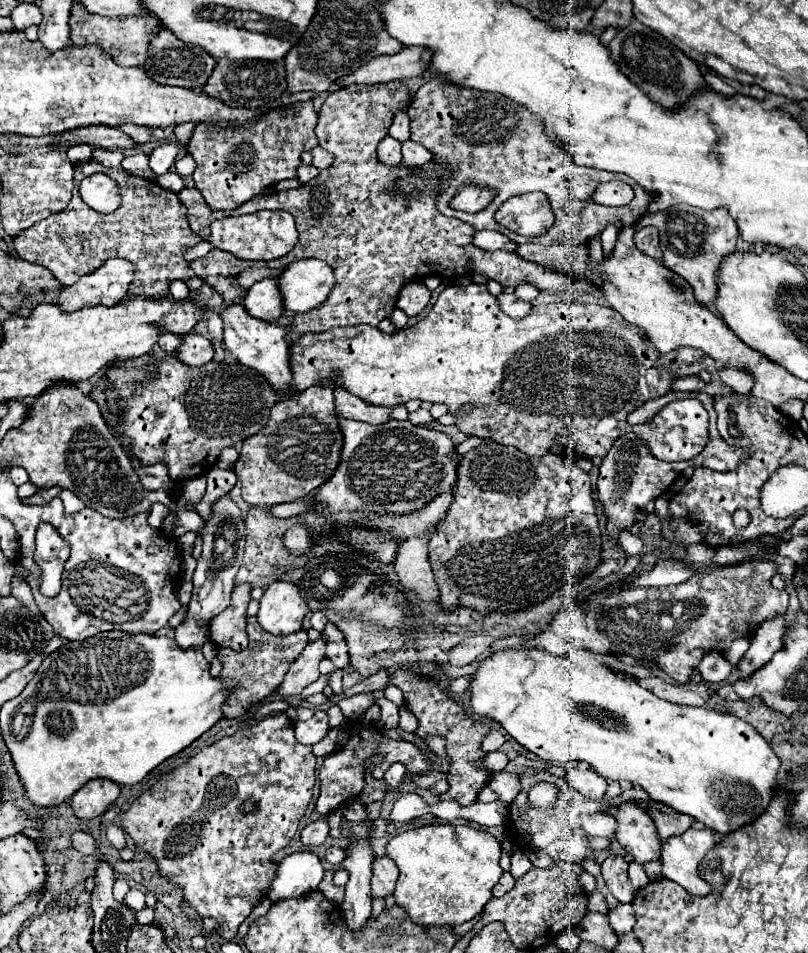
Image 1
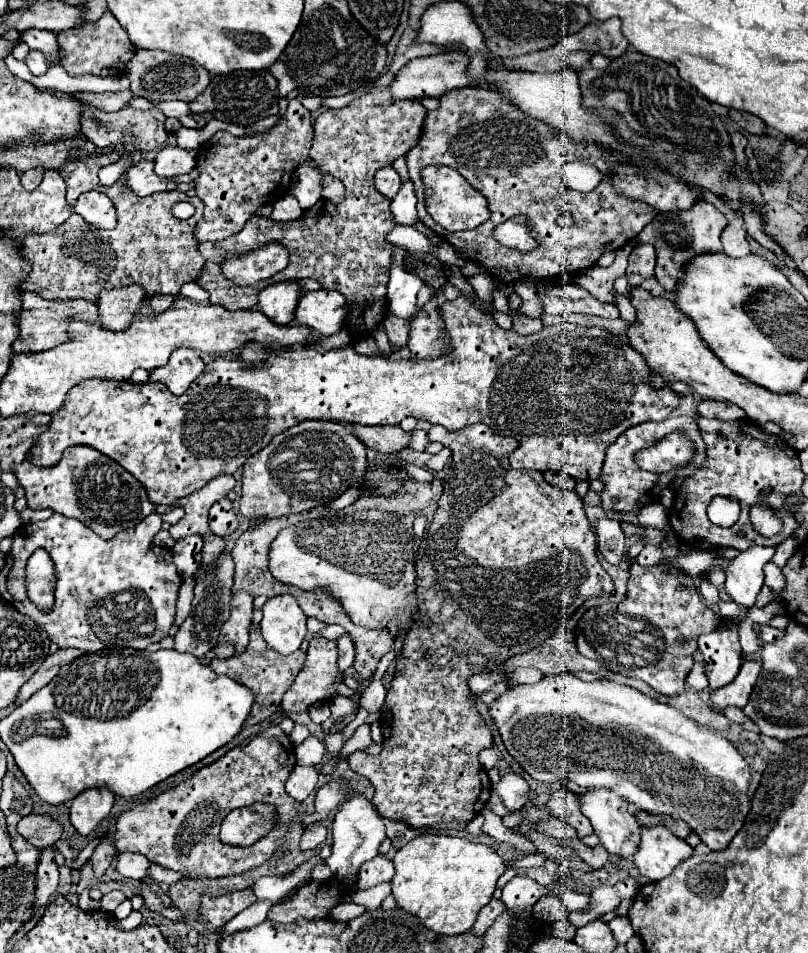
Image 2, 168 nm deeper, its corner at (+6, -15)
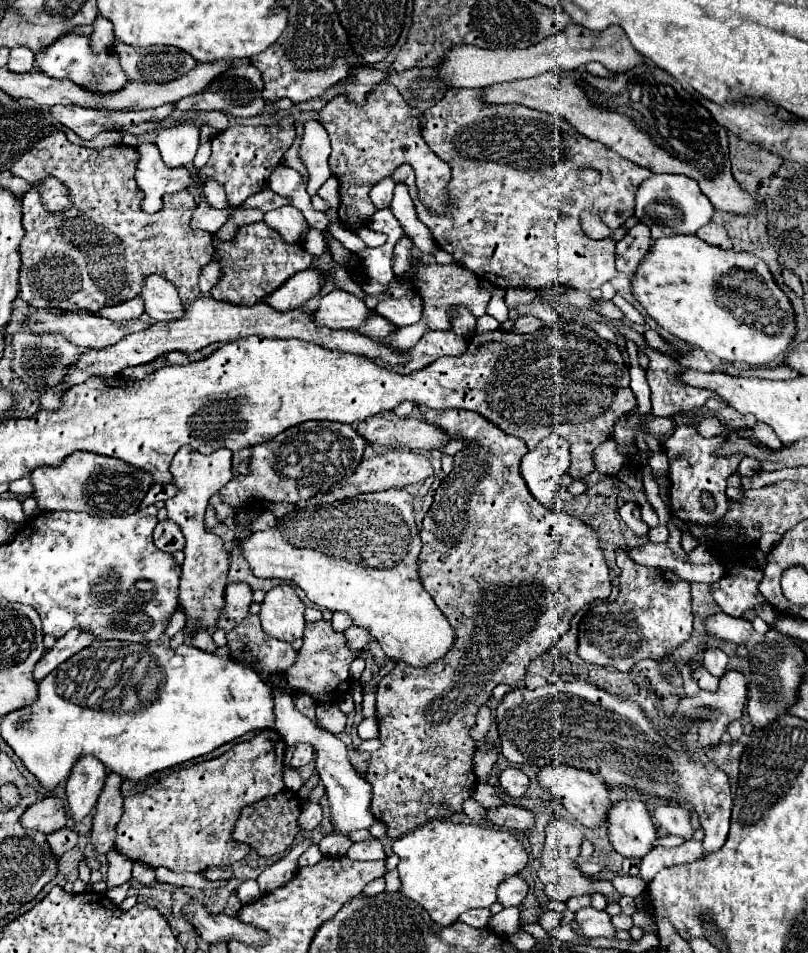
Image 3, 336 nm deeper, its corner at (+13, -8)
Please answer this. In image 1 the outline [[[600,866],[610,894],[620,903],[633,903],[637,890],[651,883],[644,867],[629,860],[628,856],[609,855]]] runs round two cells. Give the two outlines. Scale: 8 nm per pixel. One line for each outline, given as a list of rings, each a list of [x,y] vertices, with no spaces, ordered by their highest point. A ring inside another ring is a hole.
[[[609,855],[601,864],[601,875],[605,879],[610,894],[620,903],[633,903],[637,889],[631,884],[628,875],[628,856]]]
[[[630,860],[628,875],[631,879],[631,884],[633,884],[637,890],[646,887],[647,883],[651,883],[651,880],[647,877],[647,874],[643,869],[644,867],[641,866],[641,864],[634,863],[634,861]]]

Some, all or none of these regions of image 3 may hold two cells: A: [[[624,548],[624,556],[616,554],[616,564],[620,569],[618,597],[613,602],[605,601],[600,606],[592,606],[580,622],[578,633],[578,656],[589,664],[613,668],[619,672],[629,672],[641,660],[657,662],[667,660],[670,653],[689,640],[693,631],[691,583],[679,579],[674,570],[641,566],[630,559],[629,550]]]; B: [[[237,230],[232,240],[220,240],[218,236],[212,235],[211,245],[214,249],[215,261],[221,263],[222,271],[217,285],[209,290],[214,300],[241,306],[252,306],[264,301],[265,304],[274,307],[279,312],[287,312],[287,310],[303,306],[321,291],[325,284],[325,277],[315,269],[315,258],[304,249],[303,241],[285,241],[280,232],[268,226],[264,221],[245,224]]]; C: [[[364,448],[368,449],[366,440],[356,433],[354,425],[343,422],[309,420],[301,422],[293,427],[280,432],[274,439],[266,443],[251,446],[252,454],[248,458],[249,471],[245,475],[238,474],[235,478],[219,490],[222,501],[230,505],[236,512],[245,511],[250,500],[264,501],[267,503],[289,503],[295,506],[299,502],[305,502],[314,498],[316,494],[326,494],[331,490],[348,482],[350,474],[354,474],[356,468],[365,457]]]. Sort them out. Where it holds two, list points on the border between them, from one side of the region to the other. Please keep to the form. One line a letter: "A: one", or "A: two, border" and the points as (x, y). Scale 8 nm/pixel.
A: one
B: two, border (313, 266), (297, 271), (288, 277), (266, 295), (263, 300)
C: one

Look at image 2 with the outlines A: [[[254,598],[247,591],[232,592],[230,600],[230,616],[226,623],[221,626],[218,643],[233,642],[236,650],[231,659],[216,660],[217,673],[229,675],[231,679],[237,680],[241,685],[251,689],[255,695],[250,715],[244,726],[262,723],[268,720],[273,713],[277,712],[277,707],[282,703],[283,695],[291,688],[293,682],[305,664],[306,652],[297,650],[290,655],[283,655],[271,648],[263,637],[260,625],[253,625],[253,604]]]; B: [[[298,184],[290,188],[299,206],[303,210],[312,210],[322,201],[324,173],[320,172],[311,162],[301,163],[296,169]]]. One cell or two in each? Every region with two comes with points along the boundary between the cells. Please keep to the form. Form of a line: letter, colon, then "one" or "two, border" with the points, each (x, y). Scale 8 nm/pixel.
A: two, border (251, 623), (248, 641), (244, 649), (235, 654)
B: one

